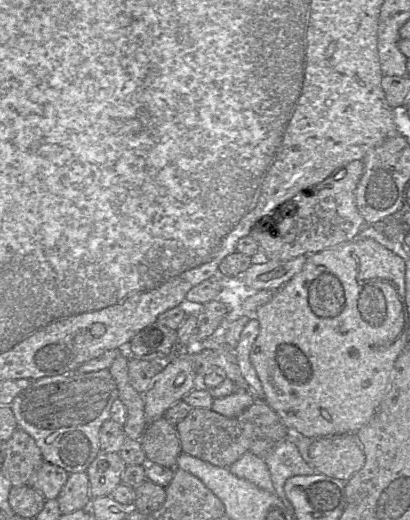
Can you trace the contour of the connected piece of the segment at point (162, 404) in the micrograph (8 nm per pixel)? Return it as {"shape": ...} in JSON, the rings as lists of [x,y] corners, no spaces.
{"shape":[[[192,355],[171,358],[144,394],[148,424],[163,417],[171,406],[183,400],[195,388],[195,377]]]}

